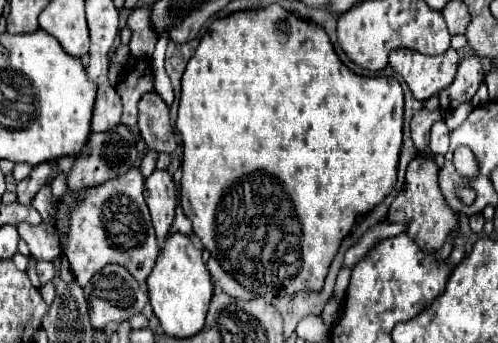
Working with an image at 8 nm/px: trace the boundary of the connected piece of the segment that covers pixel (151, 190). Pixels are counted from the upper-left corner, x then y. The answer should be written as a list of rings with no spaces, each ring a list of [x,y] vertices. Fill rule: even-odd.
[[[155,170],[147,182],[145,182],[145,200],[151,210],[151,220],[157,232],[159,244],[167,238],[175,208],[177,208],[177,194],[175,194],[175,182],[167,170]]]

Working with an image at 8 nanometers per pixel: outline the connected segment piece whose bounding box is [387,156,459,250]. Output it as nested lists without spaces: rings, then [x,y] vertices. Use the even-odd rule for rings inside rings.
[[[415,156],[409,162],[405,186],[397,194],[397,198],[393,200],[393,204],[389,208],[389,216],[387,216],[389,222],[407,222],[407,232],[425,250],[439,250],[445,244],[445,240],[449,236],[449,230],[457,232],[457,228],[459,228],[459,218],[451,212],[451,208],[443,200],[443,194],[439,190],[437,170],[439,168],[437,168],[437,164],[433,162],[431,156]]]

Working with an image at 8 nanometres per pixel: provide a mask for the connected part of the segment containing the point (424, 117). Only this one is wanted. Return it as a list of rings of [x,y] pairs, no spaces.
[[[421,108],[413,120],[411,120],[411,136],[413,136],[413,142],[415,142],[415,148],[419,152],[427,152],[427,146],[429,146],[429,130],[433,126],[435,120],[443,120],[443,112],[441,110],[433,110],[429,112],[427,108]]]

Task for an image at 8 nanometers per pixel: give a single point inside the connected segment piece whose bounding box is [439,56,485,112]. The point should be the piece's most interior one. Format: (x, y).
(470, 75)

